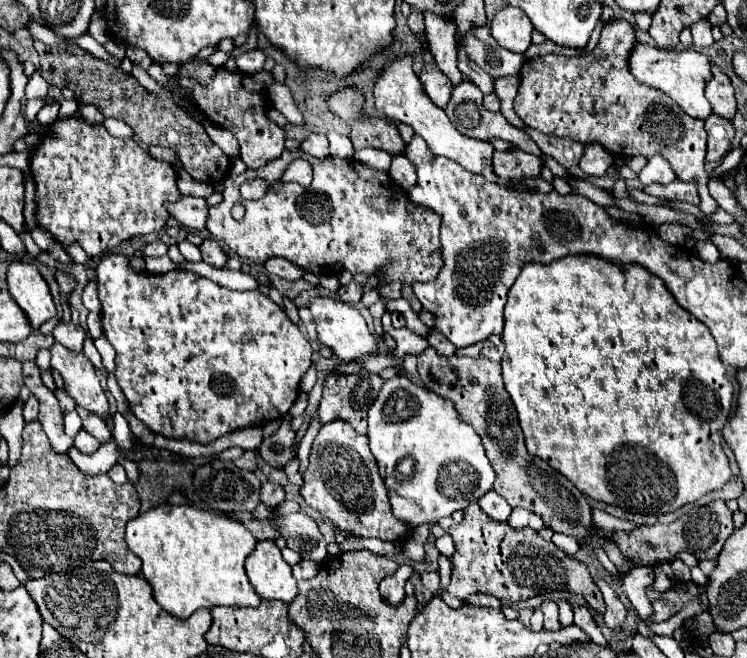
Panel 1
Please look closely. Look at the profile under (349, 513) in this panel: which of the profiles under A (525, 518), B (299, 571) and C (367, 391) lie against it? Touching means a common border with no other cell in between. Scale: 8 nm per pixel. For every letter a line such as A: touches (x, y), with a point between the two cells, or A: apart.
A: apart
B: apart
C: touches (348, 423)

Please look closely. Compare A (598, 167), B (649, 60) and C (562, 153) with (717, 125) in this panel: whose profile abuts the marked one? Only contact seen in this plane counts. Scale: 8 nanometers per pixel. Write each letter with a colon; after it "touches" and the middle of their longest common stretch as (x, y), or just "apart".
A: touches (602, 146)
B: touches (659, 89)
C: touches (555, 136)

